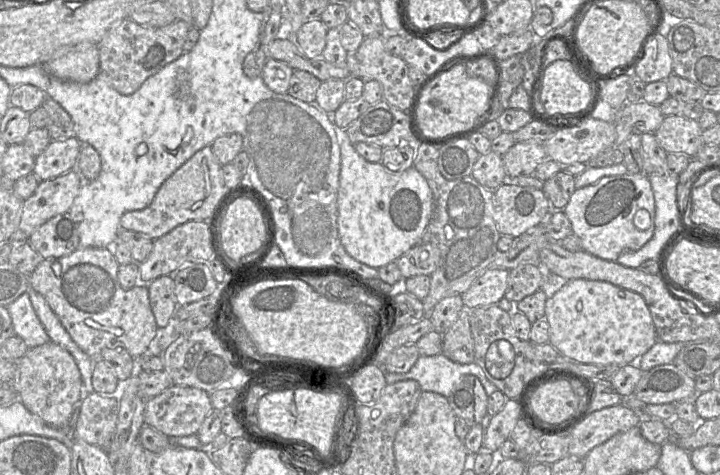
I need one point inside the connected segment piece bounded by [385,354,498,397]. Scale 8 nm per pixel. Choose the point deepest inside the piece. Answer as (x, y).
(437, 373)

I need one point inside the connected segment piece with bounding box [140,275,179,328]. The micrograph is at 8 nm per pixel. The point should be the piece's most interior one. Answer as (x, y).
(162, 299)

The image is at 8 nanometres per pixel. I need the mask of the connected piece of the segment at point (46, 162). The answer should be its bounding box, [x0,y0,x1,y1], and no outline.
[32,136,80,182]

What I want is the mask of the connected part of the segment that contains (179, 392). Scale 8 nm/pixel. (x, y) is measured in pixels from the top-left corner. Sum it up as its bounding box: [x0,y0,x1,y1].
[144,386,213,437]

